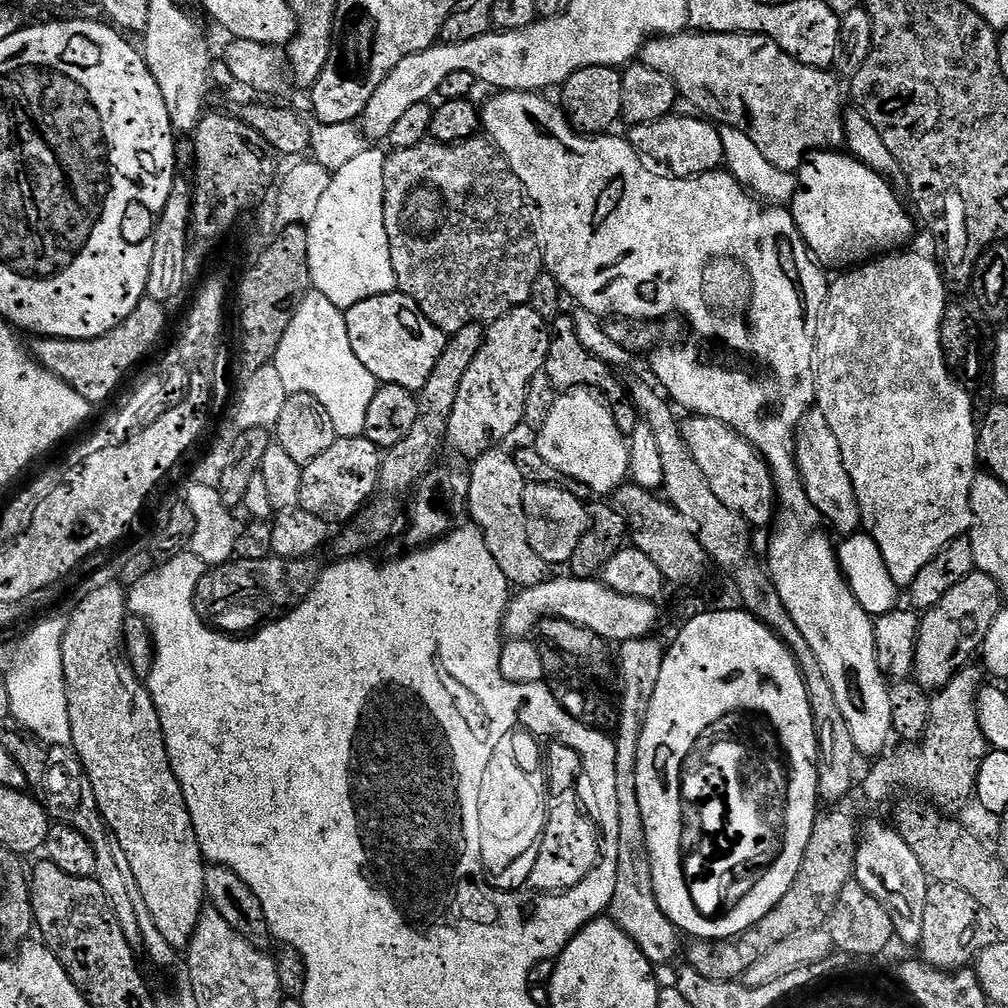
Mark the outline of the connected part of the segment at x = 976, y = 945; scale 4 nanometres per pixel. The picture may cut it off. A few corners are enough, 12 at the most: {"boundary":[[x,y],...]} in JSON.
{"boundary":[[949,884],[928,889],[922,960],[971,965],[997,935],[990,914]]}

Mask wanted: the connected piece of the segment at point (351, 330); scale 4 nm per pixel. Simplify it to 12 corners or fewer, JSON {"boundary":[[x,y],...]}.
{"boundary":[[397,290],[344,312],[358,362],[419,393],[446,343]]}

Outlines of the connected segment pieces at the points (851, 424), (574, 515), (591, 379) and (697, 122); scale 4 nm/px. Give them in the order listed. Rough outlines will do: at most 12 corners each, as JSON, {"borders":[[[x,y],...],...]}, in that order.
{"borders":[[[932,260],[828,286],[816,402],[890,578],[972,530]],[[525,483],[526,538],[567,565],[588,504],[556,484]],[[573,317],[551,321],[542,371],[557,390],[587,388],[632,438],[640,413],[613,365],[582,346]],[[700,116],[633,124],[640,157],[676,178],[725,163],[720,128]]]}

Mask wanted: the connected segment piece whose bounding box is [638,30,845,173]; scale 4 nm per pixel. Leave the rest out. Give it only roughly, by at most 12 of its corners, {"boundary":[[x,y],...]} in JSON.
{"boundary":[[685,30],[639,63],[795,173],[845,147],[840,84],[768,36]]}

